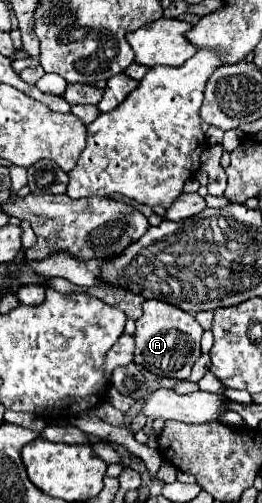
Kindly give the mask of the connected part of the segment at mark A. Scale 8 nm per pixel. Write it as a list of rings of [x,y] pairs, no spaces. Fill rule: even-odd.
[[[146,300],[142,306],[144,314],[136,320],[136,356],[134,362],[144,366],[148,372],[164,378],[186,380],[192,372],[194,362],[200,358],[200,336],[202,326],[194,320],[194,314],[188,314],[180,308],[174,308],[166,302]]]

